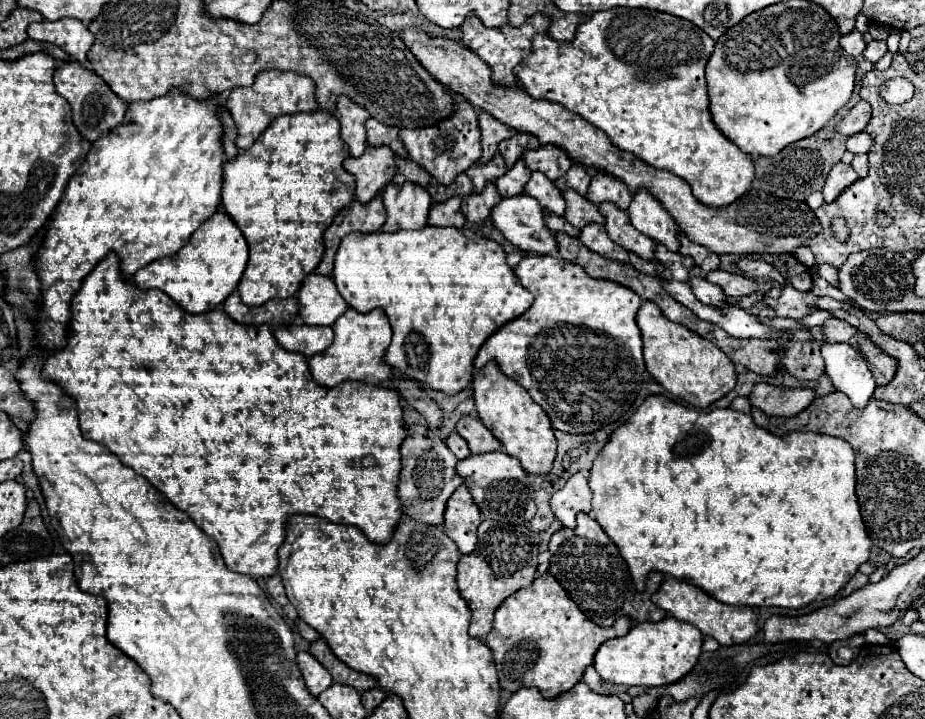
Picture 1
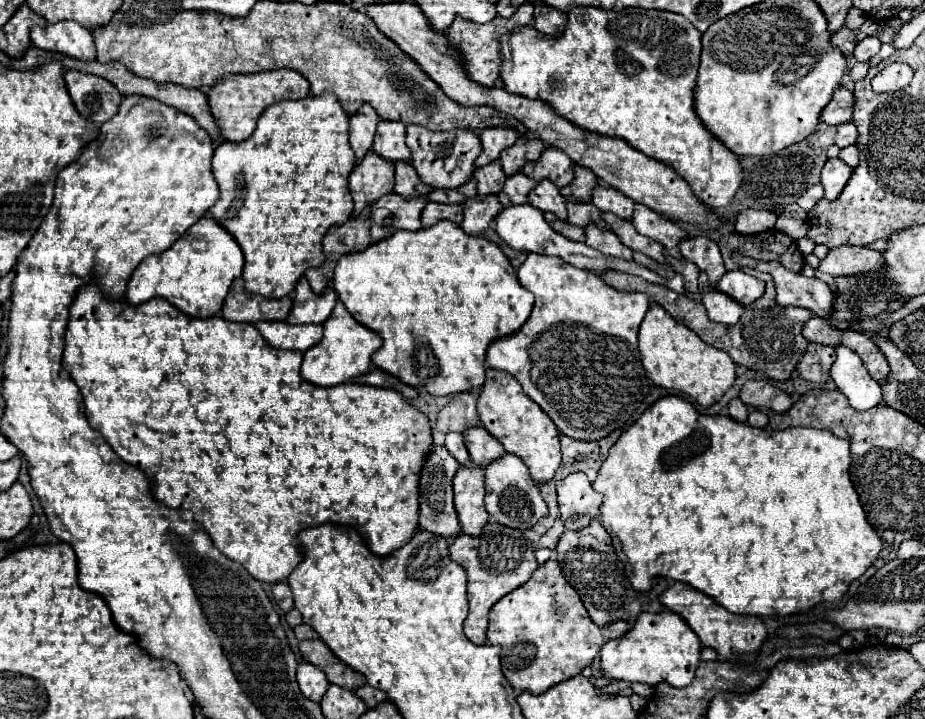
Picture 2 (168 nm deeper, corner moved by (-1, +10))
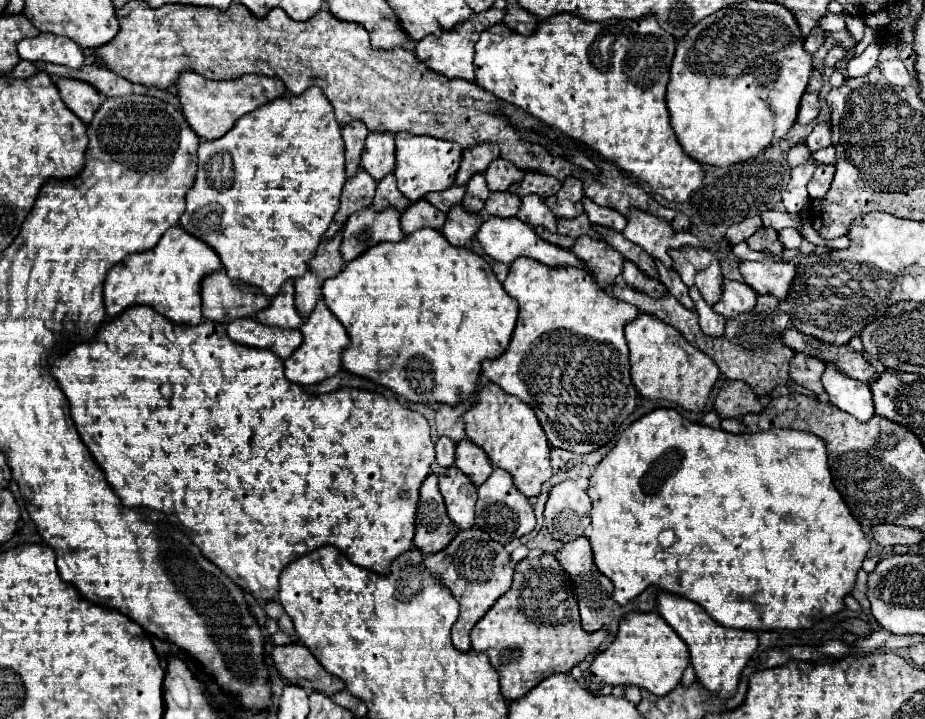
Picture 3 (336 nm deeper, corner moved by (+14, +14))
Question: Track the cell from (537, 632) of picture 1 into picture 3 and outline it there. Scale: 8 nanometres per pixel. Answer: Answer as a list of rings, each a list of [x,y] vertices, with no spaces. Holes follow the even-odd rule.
[[[555,554],[521,560],[515,566],[509,592],[505,592],[471,630],[471,648],[489,656],[493,668],[501,676],[503,698],[509,702],[525,696],[555,672],[571,672],[573,666],[593,654],[607,638],[605,630],[585,632],[581,628],[575,598],[567,588],[553,590],[553,584],[565,584],[563,578],[567,578],[567,574]]]

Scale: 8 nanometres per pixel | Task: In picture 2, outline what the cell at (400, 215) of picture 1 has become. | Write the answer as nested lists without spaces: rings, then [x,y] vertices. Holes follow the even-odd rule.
[[[396,192],[376,200],[372,206],[372,242],[392,236],[396,230],[420,230],[420,214],[426,206],[426,198],[404,198]]]

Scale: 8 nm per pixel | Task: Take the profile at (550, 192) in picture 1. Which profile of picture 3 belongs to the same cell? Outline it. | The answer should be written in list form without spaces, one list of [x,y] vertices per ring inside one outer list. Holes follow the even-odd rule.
[[[525,196],[517,218],[529,226],[545,226],[549,232],[555,232],[557,228],[557,218],[553,216],[553,212],[549,212],[539,196]]]

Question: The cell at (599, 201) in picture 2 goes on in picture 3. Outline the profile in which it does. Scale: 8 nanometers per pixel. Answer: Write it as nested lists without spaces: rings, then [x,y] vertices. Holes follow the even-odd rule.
[[[583,198],[583,206],[585,206],[585,214],[589,216],[589,222],[591,224],[599,224],[599,226],[607,226],[607,228],[613,228],[617,232],[623,232],[625,230],[625,224],[627,220],[615,212],[613,208],[603,208],[603,206],[597,206],[593,200],[589,198]]]

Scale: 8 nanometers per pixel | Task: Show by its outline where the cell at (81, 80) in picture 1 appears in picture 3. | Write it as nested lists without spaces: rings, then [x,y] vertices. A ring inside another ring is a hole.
[[[57,78],[55,80],[61,100],[67,104],[69,110],[73,110],[75,116],[79,116],[81,122],[89,124],[97,108],[101,106],[99,92],[81,80],[69,80],[69,78]]]

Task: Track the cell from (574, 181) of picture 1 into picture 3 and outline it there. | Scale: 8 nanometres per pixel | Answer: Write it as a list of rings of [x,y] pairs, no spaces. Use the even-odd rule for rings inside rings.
[[[567,178],[555,196],[549,196],[545,204],[557,218],[575,218],[583,214],[583,184],[581,180]]]

